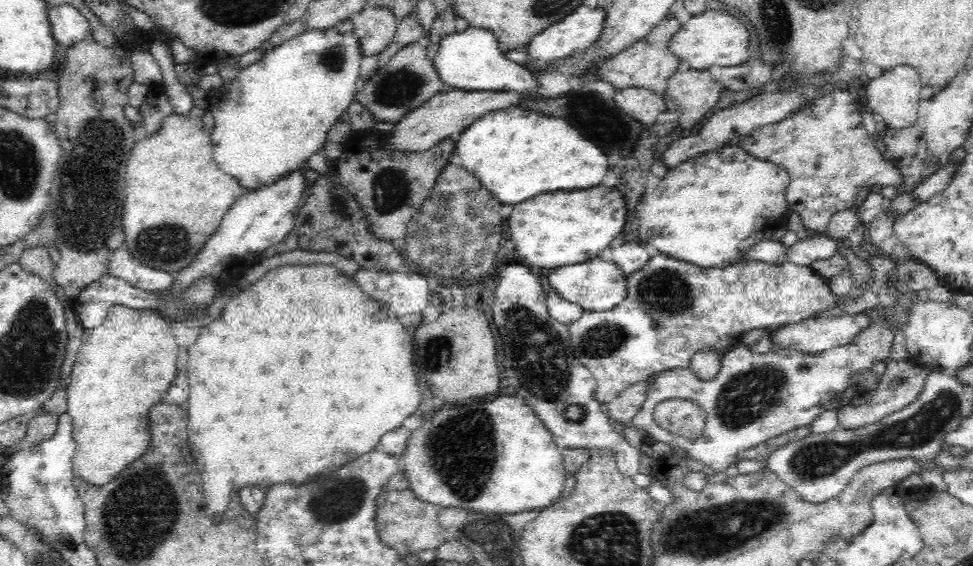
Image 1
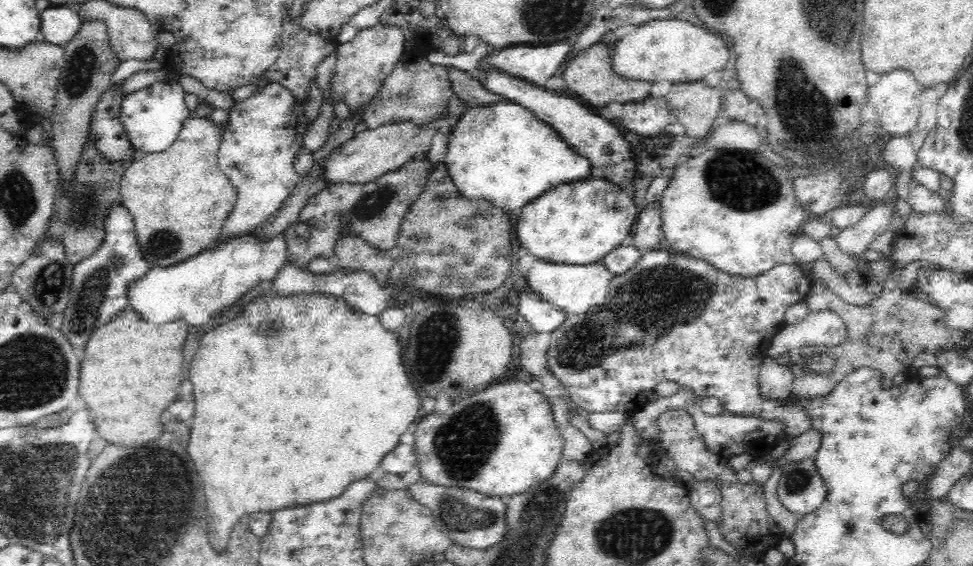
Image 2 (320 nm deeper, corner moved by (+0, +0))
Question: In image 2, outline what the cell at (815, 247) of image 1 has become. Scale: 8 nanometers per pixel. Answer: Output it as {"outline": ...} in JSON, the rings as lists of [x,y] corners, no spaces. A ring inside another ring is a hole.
{"outline":[[[892,198],[870,205],[865,215],[854,226],[842,229],[837,236],[833,237],[836,248],[852,257],[854,254],[864,255],[868,244],[886,231],[894,207],[896,205]]]}

